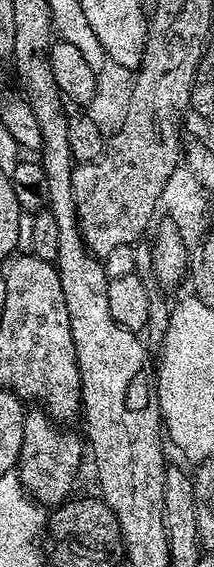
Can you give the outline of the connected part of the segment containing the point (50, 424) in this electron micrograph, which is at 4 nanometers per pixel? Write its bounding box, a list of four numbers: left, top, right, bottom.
[18,409,86,509]

